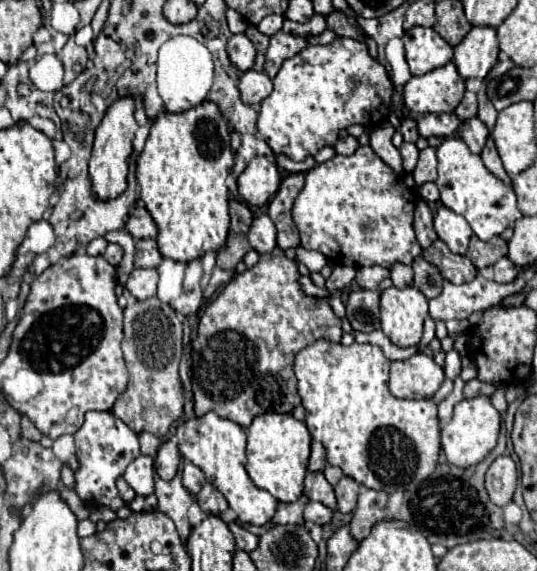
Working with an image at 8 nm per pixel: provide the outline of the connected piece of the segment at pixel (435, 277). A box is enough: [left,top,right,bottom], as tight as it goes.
[413,256,445,298]

